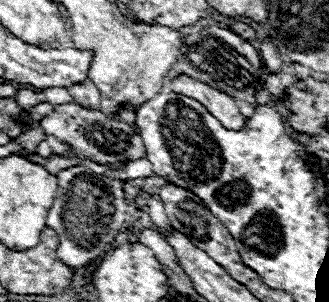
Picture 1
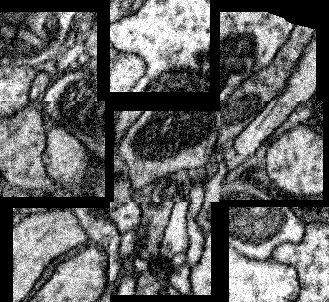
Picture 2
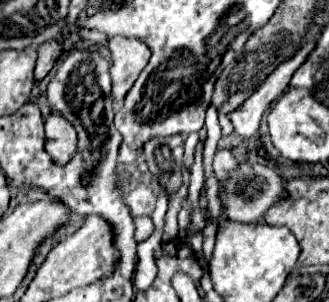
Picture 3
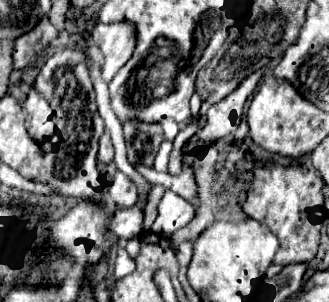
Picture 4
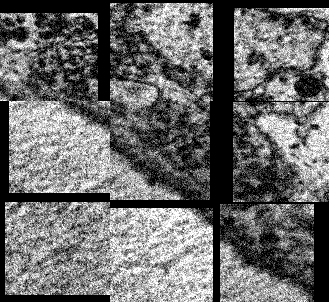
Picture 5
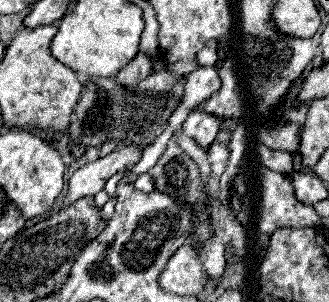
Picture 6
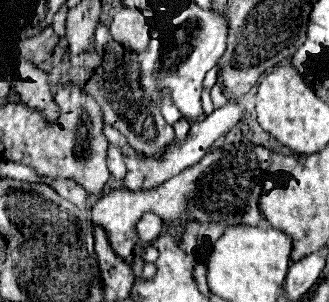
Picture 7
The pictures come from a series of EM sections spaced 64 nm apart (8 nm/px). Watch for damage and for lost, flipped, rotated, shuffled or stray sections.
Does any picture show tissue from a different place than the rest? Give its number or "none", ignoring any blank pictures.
5

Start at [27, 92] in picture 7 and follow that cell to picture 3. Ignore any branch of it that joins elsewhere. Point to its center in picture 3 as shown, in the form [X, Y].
[62, 141]

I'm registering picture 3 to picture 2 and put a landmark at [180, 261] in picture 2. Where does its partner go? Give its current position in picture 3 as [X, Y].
[195, 245]

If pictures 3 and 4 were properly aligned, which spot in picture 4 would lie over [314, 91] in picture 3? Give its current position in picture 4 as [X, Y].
[294, 87]

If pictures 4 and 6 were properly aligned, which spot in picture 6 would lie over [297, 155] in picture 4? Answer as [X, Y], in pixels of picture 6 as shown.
[22, 130]

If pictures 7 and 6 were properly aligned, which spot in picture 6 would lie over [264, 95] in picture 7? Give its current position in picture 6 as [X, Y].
[53, 197]

